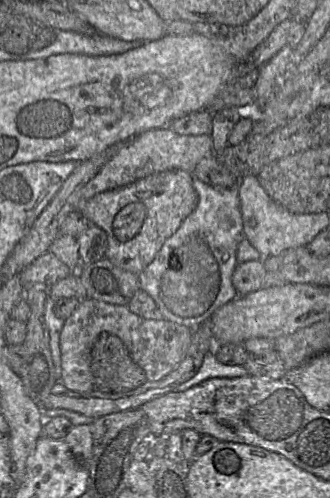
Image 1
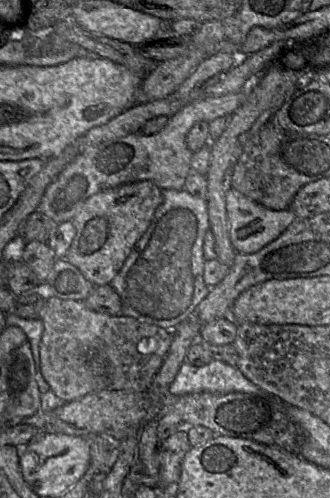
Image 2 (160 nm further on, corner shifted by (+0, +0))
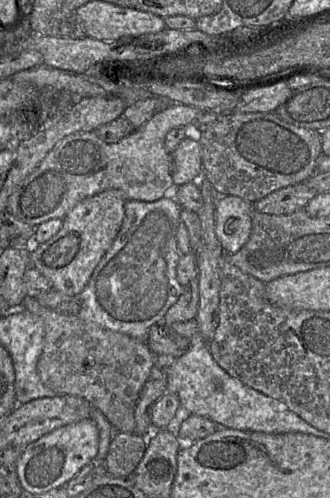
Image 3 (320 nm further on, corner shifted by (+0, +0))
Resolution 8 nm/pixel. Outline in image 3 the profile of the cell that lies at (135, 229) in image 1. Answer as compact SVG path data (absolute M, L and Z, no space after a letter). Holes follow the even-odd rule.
M108 189L108 190L104 190L102 192L99 192L91 197L86 198L85 200L81 201L80 203L78 203L63 219L63 226L62 228L58 231L58 233L56 235L54 235L50 240L48 240L45 243L42 244L38 244L36 241L35 243L33 243L32 246L15 246L15 247L26 247L26 249L28 249L31 254L30 254L30 258L31 258L31 265L32 268L35 268L37 271L39 271L44 277L46 277L48 279L48 281L51 283L53 290L62 292L64 294L67 295L78 295L79 293L81 293L81 291L85 288L85 286L87 285L94 269L96 268L96 266L99 264L100 260L103 258L103 256L106 254L106 252L109 250L109 248L111 247L111 245L113 244L116 236L118 235L124 217L125 217L125 204L127 202L127 198L125 197L123 191L119 190L119 189Z

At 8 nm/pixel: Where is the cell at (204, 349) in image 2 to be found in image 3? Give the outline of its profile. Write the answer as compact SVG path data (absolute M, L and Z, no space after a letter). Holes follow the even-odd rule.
M154 324L149 328L148 347L155 355L170 355L175 358L183 355L190 346L190 340L170 330L166 325Z

